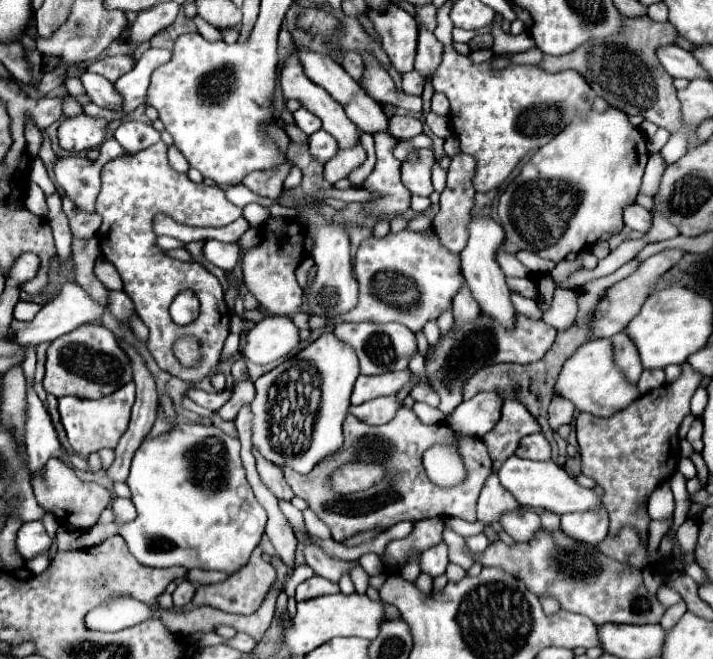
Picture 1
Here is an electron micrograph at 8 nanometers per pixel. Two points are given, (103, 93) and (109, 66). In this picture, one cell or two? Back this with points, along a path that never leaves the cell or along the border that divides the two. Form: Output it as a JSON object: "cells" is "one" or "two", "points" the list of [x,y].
{"cells":"two","points":[[84,68],[87,69],[89,73],[100,74],[106,79],[108,79],[108,81],[111,81],[113,84],[115,84]]}

